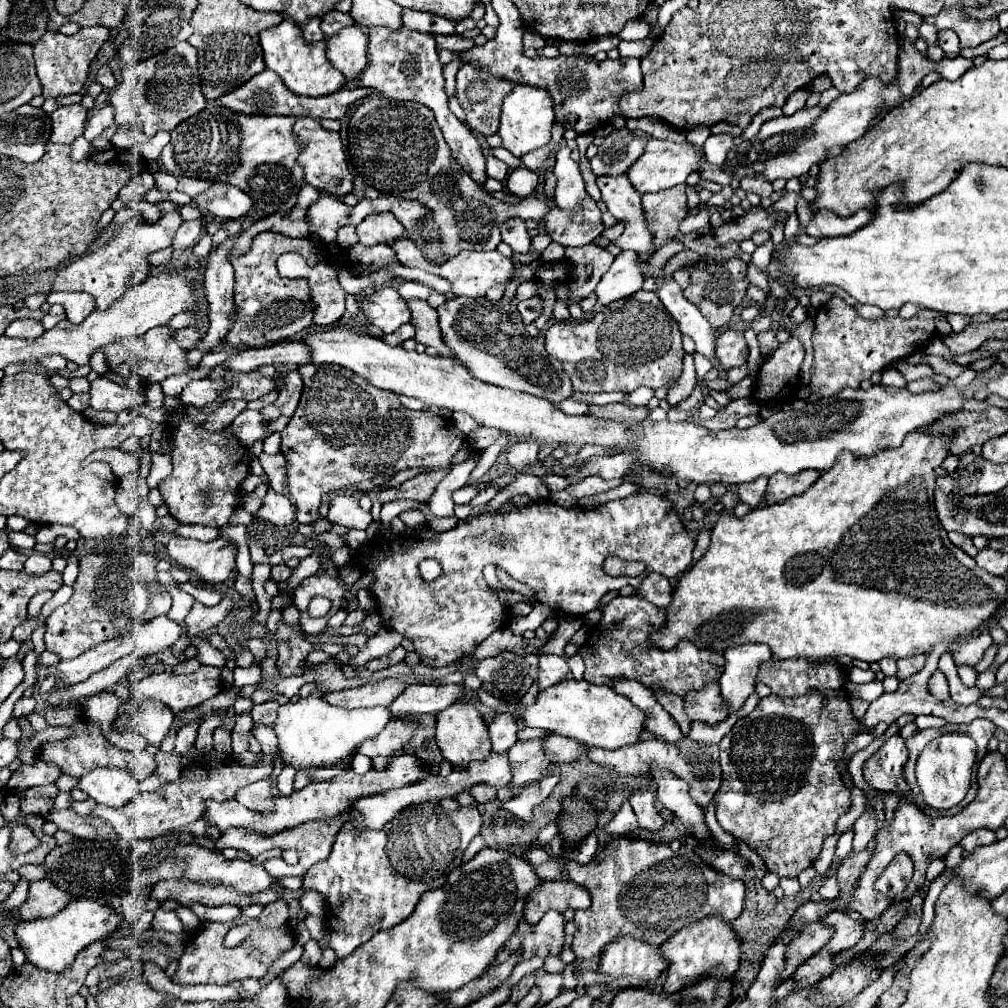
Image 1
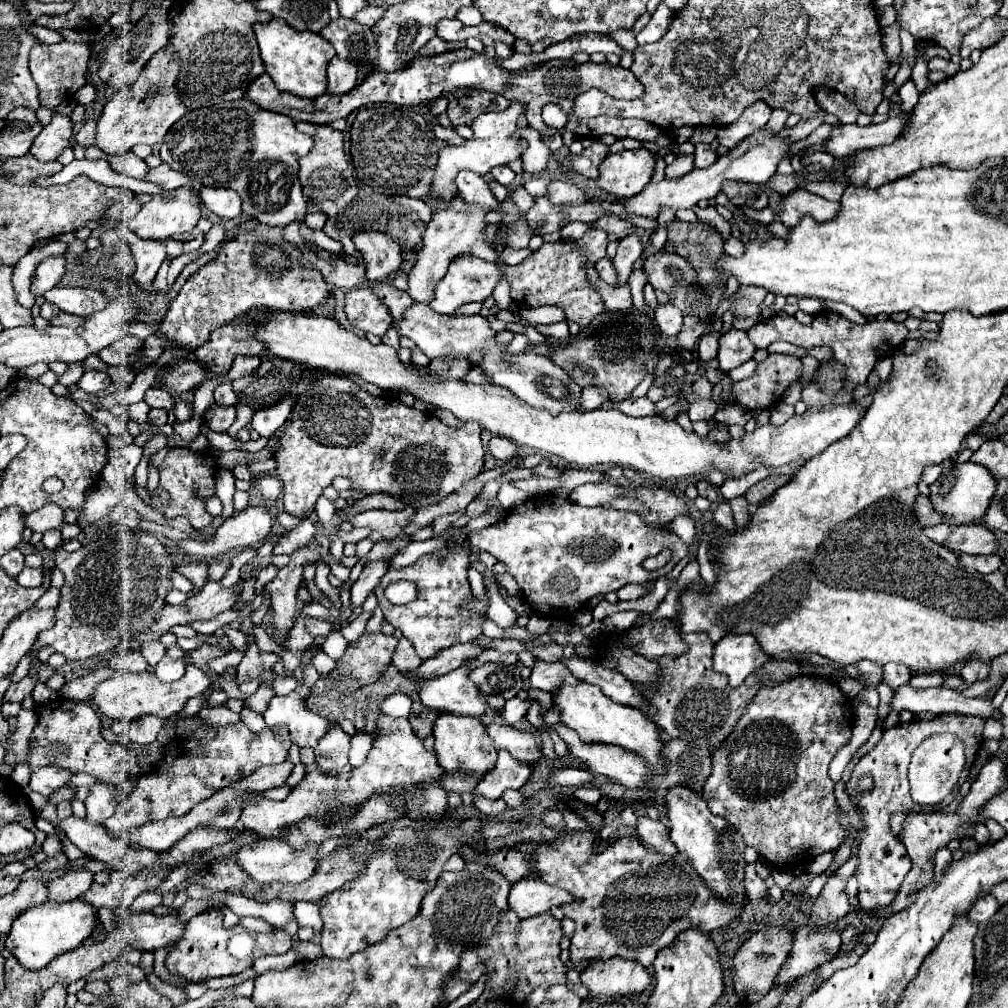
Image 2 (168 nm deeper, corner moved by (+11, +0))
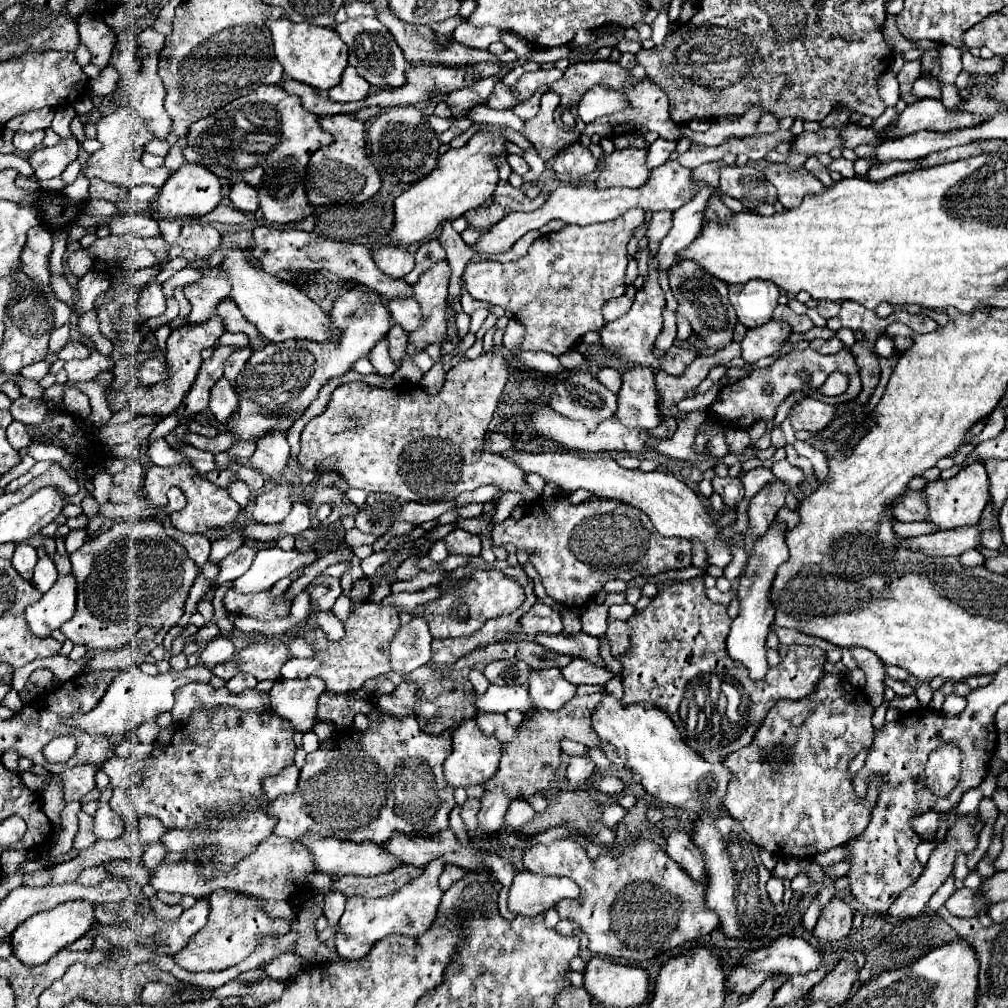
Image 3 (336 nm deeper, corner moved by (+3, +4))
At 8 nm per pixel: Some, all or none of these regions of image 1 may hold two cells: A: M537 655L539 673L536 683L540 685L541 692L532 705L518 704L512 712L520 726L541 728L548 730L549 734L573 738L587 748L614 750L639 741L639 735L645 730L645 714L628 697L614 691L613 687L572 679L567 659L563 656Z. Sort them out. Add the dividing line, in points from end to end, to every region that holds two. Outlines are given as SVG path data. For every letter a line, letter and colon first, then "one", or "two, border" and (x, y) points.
A: two, border (571, 678), (558, 681), (541, 690)

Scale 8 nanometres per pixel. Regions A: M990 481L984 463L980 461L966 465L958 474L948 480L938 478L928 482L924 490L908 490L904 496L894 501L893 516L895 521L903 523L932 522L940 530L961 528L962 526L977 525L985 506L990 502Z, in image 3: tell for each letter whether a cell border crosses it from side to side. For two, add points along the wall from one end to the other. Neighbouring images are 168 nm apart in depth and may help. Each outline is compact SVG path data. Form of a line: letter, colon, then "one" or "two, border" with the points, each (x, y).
A: two, border (924, 490), (927, 504), (926, 520)

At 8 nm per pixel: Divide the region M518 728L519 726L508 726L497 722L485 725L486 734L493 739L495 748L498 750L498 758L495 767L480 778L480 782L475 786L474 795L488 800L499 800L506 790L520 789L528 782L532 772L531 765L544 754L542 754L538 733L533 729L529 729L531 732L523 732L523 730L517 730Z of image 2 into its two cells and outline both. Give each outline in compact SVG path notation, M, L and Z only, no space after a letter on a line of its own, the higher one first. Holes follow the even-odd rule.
M497 722L485 725L486 734L493 739L497 750L507 750L518 762L532 765L544 756L538 733L533 729L529 729L531 732L523 732L518 728Z
M498 750L498 758L493 769L480 778L474 795L488 800L502 799L509 789L520 789L531 777L530 763L518 762L507 750Z

